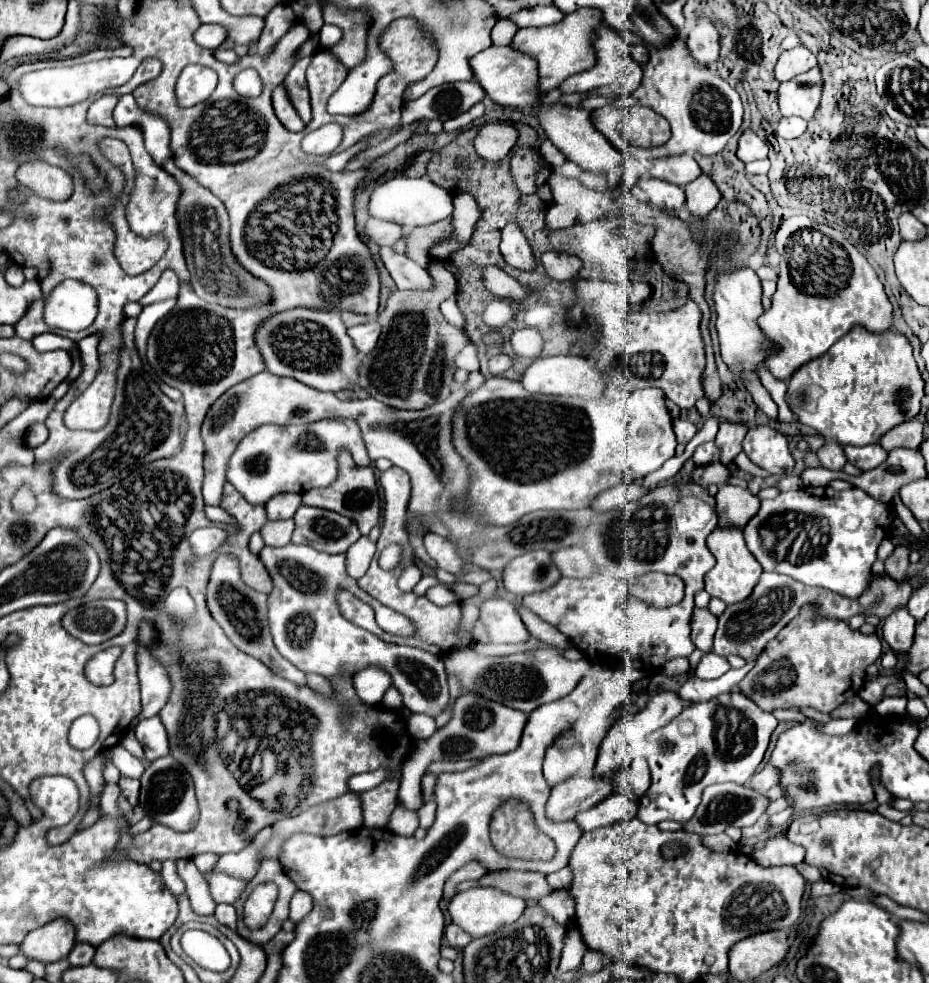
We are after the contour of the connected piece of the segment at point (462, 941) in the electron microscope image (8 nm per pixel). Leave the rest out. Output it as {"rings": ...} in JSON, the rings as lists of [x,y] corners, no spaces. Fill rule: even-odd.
{"rings":[[[450,923],[450,925],[446,927],[446,941],[448,941],[450,947],[462,949],[462,947],[466,947],[466,945],[472,941],[472,937],[470,937],[466,931],[462,931],[458,925]]]}

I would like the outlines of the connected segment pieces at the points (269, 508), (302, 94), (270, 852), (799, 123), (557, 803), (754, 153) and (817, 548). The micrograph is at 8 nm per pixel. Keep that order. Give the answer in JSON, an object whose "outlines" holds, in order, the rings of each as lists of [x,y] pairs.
{"outlines":[[[[280,493],[266,503],[266,513],[268,513],[268,519],[290,519],[294,517],[300,505],[302,501],[298,493]]],[[[310,57],[298,59],[296,65],[290,69],[290,73],[284,79],[284,85],[288,89],[290,101],[292,101],[294,109],[298,111],[298,115],[302,117],[302,121],[306,125],[312,119],[312,115],[310,115],[310,95],[308,95],[308,87],[306,87],[306,79],[304,79],[304,73],[306,73],[306,67],[308,67],[310,61]]],[[[346,793],[338,799],[332,799],[332,801],[326,801],[326,803],[318,803],[310,809],[306,809],[304,813],[296,815],[296,817],[290,817],[290,819],[280,819],[278,823],[274,823],[274,835],[272,839],[268,841],[266,849],[262,849],[262,859],[266,857],[278,857],[280,853],[280,845],[284,843],[286,837],[290,837],[292,833],[312,833],[312,835],[320,835],[320,837],[326,837],[326,835],[338,835],[342,831],[352,831],[352,829],[360,829],[362,827],[362,807],[360,807],[360,797],[358,793]]],[[[782,117],[775,125],[775,133],[784,139],[795,139],[807,128],[807,122],[800,117]]],[[[572,777],[552,789],[552,795],[546,803],[546,817],[550,821],[572,821],[580,811],[594,807],[600,799],[608,797],[614,791],[608,779],[594,777]]],[[[748,127],[740,141],[738,141],[738,151],[736,151],[738,159],[742,163],[750,163],[750,161],[756,161],[756,159],[766,159],[768,155],[768,145]]],[[[806,487],[780,493],[776,499],[770,501],[762,501],[760,511],[744,527],[744,541],[750,553],[764,567],[764,571],[784,573],[804,585],[824,587],[838,595],[856,599],[870,587],[874,579],[872,565],[876,561],[878,545],[882,543],[882,539],[892,535],[892,531],[888,529],[892,529],[894,519],[896,511],[892,503],[882,503],[860,491],[858,487],[848,491],[836,491],[832,487]]]]}

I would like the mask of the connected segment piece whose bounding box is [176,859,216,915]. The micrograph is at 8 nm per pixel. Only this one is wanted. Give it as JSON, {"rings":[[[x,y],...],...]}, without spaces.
{"rings":[[[192,859],[176,861],[176,873],[186,883],[186,893],[188,893],[188,899],[190,899],[190,905],[192,905],[194,913],[212,915],[214,909],[216,909],[216,903],[210,895],[210,889],[208,889],[208,883],[206,883],[204,875],[196,869]]]}

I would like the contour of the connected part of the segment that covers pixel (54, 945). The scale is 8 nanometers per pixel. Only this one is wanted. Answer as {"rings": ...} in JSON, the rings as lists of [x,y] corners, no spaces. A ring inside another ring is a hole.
{"rings":[[[54,919],[46,927],[40,927],[26,935],[20,943],[20,953],[40,963],[54,963],[68,957],[74,947],[74,927],[64,919]]]}

